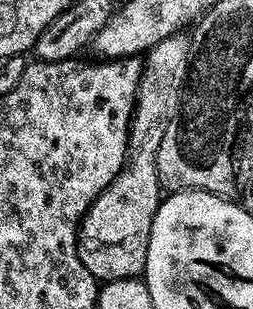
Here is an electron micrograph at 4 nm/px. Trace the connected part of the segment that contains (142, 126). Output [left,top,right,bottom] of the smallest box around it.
[77,35,189,283]

